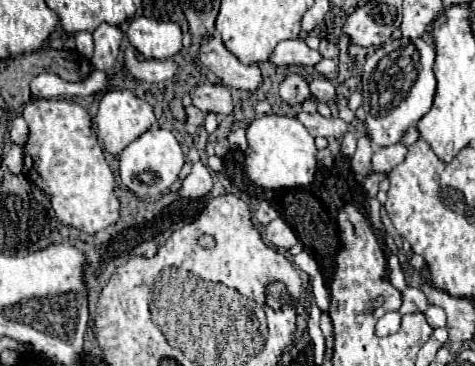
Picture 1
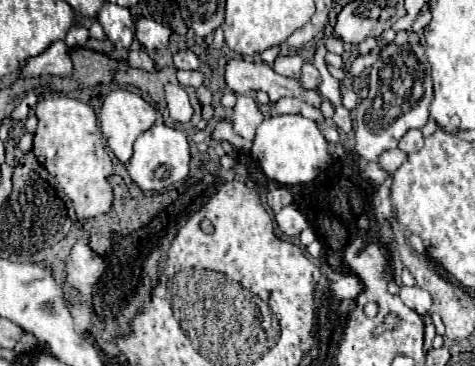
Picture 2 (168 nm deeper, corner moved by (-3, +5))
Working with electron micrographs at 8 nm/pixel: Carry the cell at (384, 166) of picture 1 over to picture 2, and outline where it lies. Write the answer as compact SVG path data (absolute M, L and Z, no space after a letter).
M411 130L411 132L407 132L407 136L403 136L403 140L399 140L399 148L403 152L411 154L411 152L417 152L423 148L423 140L425 138L423 138L421 130Z

